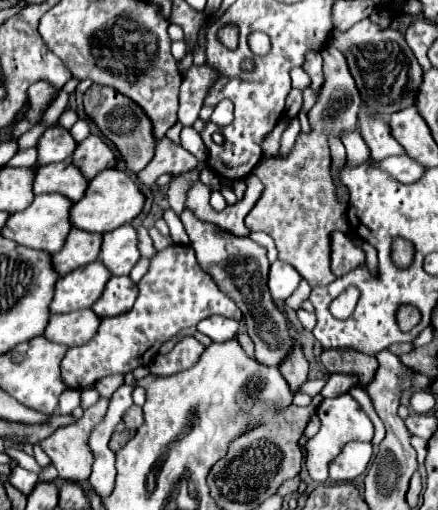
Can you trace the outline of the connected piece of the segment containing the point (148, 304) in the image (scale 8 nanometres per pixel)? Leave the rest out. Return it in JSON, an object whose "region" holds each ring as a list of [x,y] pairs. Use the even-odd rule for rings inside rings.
{"region":[[[174,244],[164,248],[152,256],[148,272],[138,282],[138,298],[134,306],[124,314],[104,318],[90,342],[66,352],[60,364],[62,380],[68,388],[84,390],[102,376],[126,374],[138,366],[148,366],[166,340],[212,314],[242,320],[240,308],[222,294],[210,274],[200,268],[190,246]]]}

